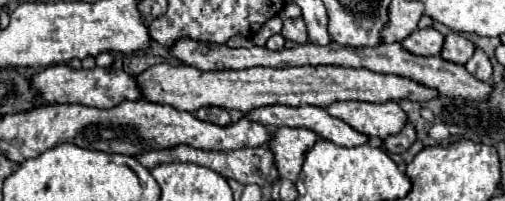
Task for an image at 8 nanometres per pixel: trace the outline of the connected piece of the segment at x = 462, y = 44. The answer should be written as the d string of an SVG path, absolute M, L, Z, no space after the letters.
M448 33L446 39L444 39L444 47L442 47L440 57L446 59L446 61L464 65L472 57L474 49L476 49L474 43L470 39L466 39L464 35L460 35L460 33Z

